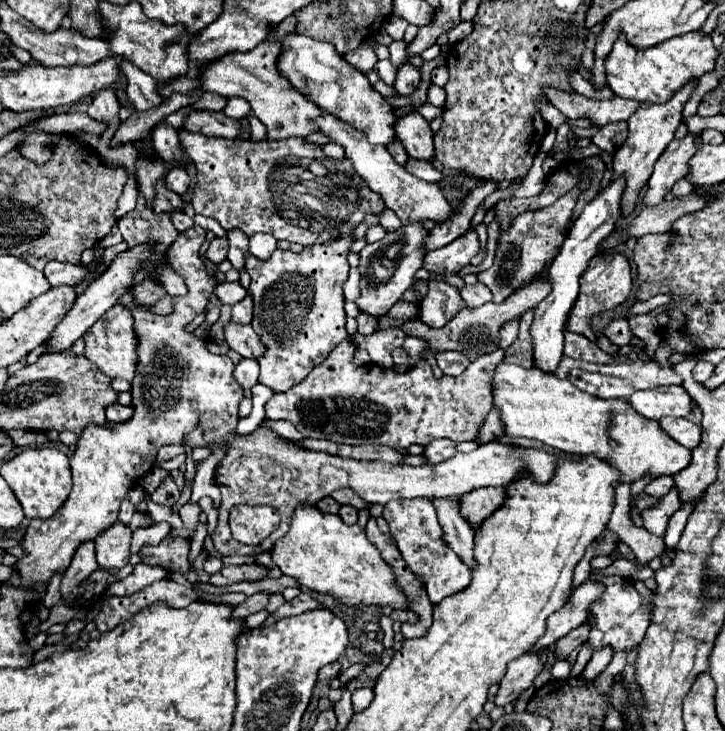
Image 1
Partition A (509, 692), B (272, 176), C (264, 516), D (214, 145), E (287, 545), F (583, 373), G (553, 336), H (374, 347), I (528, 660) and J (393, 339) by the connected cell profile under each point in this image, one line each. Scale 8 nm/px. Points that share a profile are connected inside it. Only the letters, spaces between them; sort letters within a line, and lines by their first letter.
A I
B D
C
E
F
G
H J

